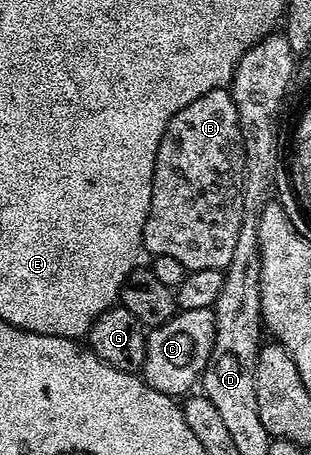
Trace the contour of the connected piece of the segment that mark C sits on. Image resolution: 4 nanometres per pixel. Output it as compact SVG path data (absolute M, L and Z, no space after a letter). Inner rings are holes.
M212 308L176 312L165 323L147 333L145 363L141 370L143 382L161 395L183 399L200 384L215 338L215 312Z

